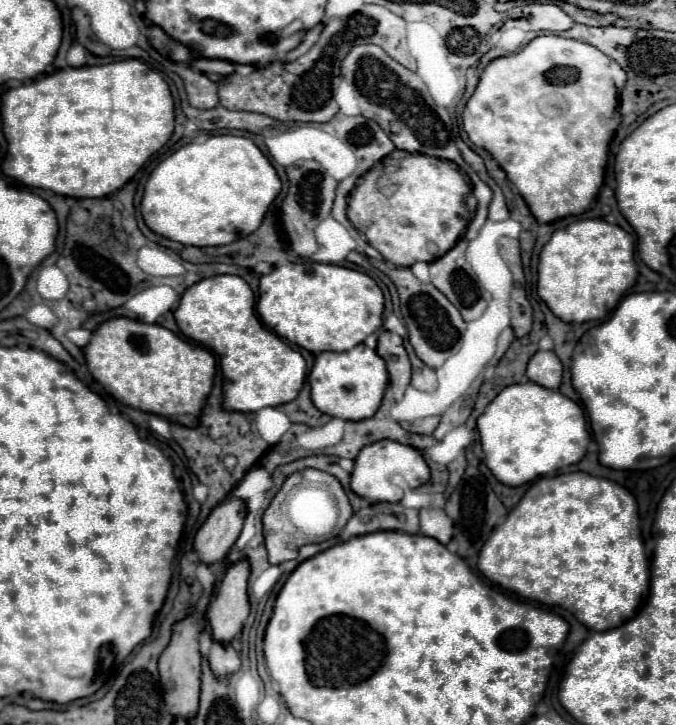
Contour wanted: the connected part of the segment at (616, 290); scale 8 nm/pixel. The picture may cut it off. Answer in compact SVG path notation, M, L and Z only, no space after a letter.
M587 218L587 220L577 220L561 230L555 230L551 240L543 246L537 268L537 294L549 306L549 310L563 322L603 320L611 316L613 308L619 304L625 290L629 290L635 284L637 276L633 236L627 234L623 228L609 224L605 220Z

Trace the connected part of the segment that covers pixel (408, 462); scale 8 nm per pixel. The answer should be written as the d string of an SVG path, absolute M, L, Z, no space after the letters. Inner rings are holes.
M379 440L377 444L365 446L359 452L359 456L355 458L355 468L351 472L351 490L357 496L367 498L371 502L399 502L407 488L417 488L417 486L425 484L427 480L429 480L429 466L425 464L425 460L423 460L423 456L421 456L421 452L417 448L397 444L395 440Z

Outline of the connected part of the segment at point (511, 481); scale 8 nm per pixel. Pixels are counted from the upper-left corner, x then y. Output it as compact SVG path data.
M533 382L503 388L477 418L477 430L487 468L501 484L513 488L577 464L591 440L583 408L559 390L541 388Z

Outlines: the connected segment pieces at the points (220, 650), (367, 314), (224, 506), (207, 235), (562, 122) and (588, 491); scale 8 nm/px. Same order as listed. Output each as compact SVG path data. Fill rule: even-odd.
M213 642L211 654L209 654L209 666L211 666L213 674L219 680L223 680L241 668L241 658L231 646L221 646L219 642Z
M313 260L299 262L299 264L289 262L289 264L275 266L273 272L261 276L257 312L269 330L273 330L281 338L285 338L313 354L319 354L325 350L345 352L345 350L351 350L353 346L361 344L369 334L373 334L381 328L383 292L375 284L373 278L369 278L367 274L363 274L359 270L351 270L351 268L337 266L337 264L319 264Z
M227 498L217 508L213 508L193 540L193 548L199 554L199 560L205 564L221 562L237 540L243 520L245 508L239 498Z
M231 134L207 136L203 140L195 140L181 146L177 152L173 152L169 158L155 166L145 184L141 214L145 218L145 224L153 232L169 240L181 242L185 246L223 246L255 232L279 190L281 180L275 168L253 144L253 140Z
M553 34L537 36L523 50L487 64L463 110L463 128L475 146L485 148L499 162L537 222L577 216L591 206L604 185L609 146L621 122L619 92L625 80L623 68L591 44Z
M569 472L533 482L507 520L483 544L477 566L483 576L501 588L547 606L561 606L595 632L611 630L631 620L649 594L649 560L641 542L635 498L617 482L585 472Z

